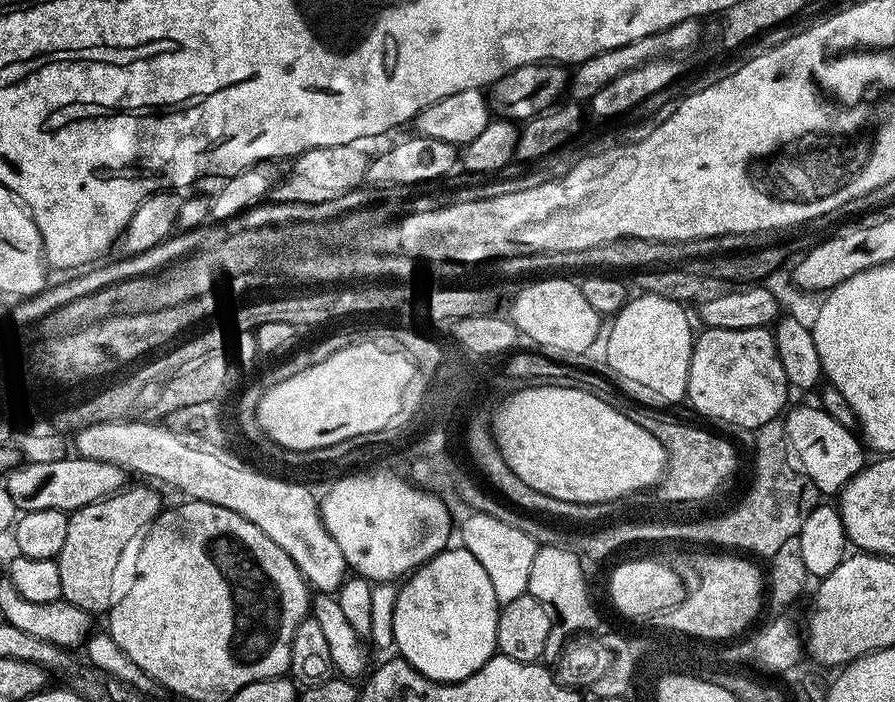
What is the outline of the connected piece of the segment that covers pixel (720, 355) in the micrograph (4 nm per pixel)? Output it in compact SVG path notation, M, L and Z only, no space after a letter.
M704 328L701 333L692 345L687 403L692 403L702 415L736 428L755 430L771 425L775 421L772 419L785 411L784 403L790 393L786 370L782 370L778 358L775 335L768 328Z

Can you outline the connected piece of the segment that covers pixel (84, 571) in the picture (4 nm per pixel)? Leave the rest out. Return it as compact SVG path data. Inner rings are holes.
M140 482L137 488L125 486L114 495L105 496L103 500L80 508L67 517L62 528L64 541L56 560L58 574L62 577L63 599L93 614L104 614L111 609L116 567L128 543L132 539L135 541L162 511L159 494L147 486L152 487L144 482Z

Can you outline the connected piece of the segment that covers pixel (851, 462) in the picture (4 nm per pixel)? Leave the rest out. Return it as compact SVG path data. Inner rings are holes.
M823 407L796 408L790 412L783 417L782 427L788 435L791 455L798 461L811 487L813 484L818 491L835 497L866 467L866 459L864 460L866 448L861 437L849 425L834 419Z

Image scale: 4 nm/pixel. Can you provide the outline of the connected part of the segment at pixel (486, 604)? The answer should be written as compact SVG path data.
M452 546L439 552L433 560L427 560L411 573L400 586L396 605L392 608L392 640L400 651L397 652L399 659L405 660L411 668L440 684L458 684L470 678L470 674L477 672L497 651L496 623L500 608L494 586L490 586L486 570L482 570L478 558L474 558L467 548Z

